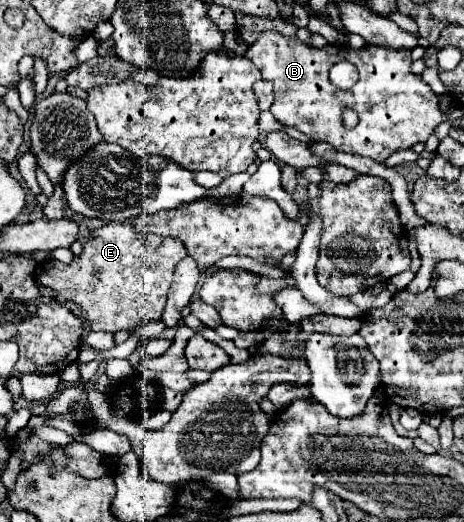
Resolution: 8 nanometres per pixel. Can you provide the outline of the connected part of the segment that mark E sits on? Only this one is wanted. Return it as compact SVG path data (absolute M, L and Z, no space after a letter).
M129 221L107 223L93 229L83 241L81 255L69 265L47 259L37 265L37 285L55 291L55 301L73 301L83 311L91 331L129 331L147 321L159 321L165 309L167 291L175 273L175 265L187 255L179 239L159 235L139 235Z

